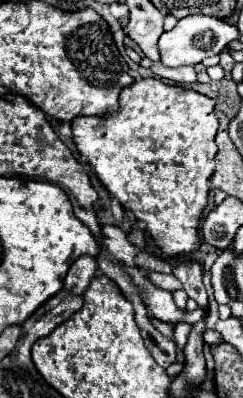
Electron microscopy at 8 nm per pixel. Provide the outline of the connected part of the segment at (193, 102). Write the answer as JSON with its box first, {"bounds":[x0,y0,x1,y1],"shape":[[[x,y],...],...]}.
{"bounds":[71,78,215,254],"shape":[[[139,78],[131,86],[125,86],[119,102],[121,106],[115,116],[77,116],[71,122],[77,150],[95,168],[99,180],[121,202],[121,206],[131,210],[137,220],[145,222],[149,234],[165,254],[189,254],[199,248],[199,218],[207,206],[211,188],[209,178],[215,170],[215,100],[195,90],[169,86],[159,78]]]}

